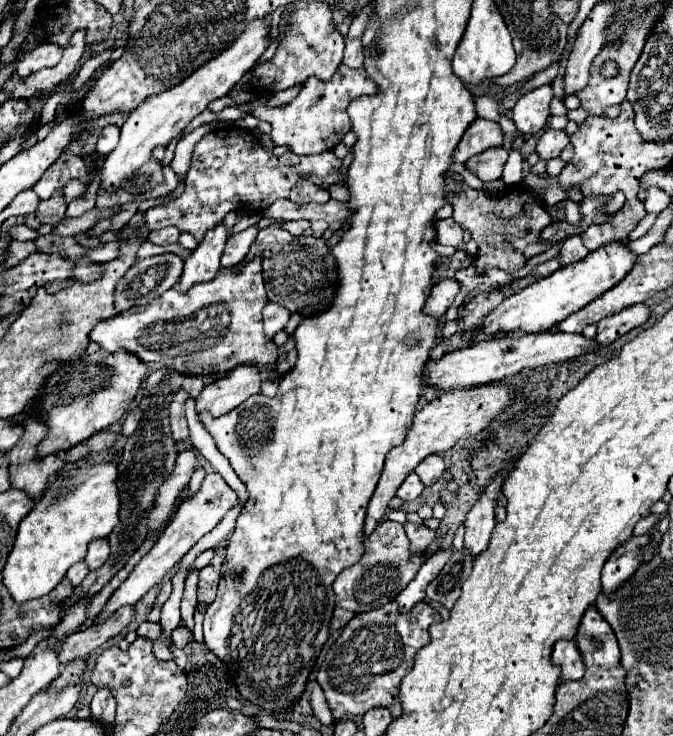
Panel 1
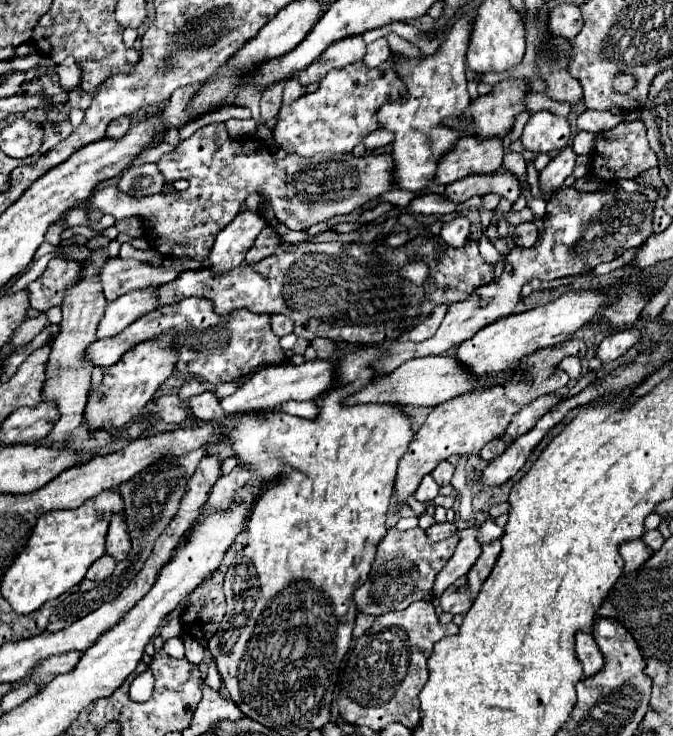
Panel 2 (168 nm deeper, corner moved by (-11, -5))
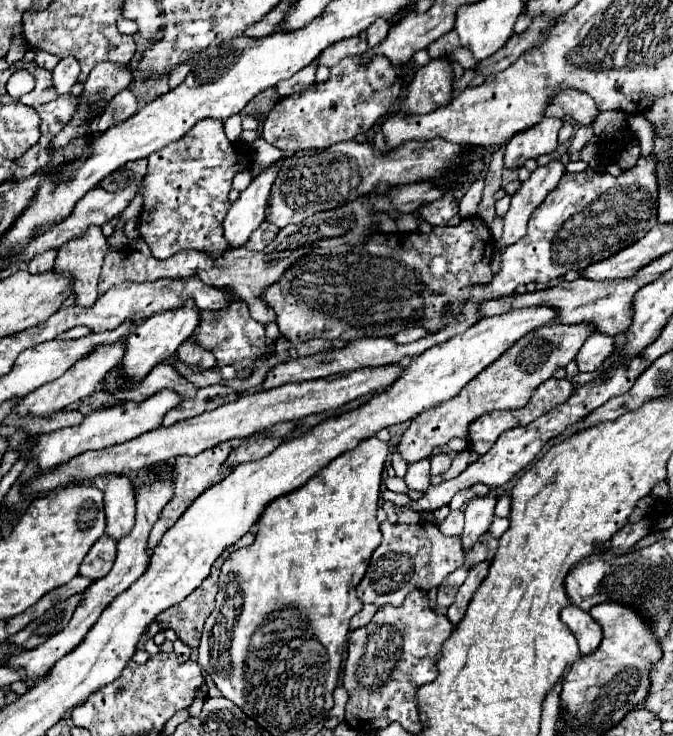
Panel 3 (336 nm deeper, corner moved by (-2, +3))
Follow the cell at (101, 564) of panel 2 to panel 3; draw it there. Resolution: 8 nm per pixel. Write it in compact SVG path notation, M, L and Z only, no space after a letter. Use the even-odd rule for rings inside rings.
M102 536L86 554L80 566L80 574L92 580L100 580L110 572L114 560L116 560L116 540L110 540L110 536Z

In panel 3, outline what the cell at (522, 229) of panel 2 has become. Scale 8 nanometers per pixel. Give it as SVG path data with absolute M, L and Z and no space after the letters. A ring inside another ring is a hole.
M552 160L548 166L540 166L532 172L532 176L522 182L522 186L512 196L512 204L508 214L504 216L504 232L498 240L502 248L516 244L526 234L526 224L532 212L544 202L548 192L552 192L564 174L564 164L560 160Z

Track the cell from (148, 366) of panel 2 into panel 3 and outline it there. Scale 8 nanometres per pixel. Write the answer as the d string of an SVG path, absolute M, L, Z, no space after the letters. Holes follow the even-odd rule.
M190 300L190 304L184 304L182 308L166 310L166 312L160 312L160 314L150 316L146 322L142 322L140 326L136 326L130 332L128 340L126 340L126 354L122 358L124 374L130 380L142 380L156 364L168 360L178 350L178 346L186 338L192 336L192 332L196 330L198 322L200 322L200 310L194 304L194 300Z

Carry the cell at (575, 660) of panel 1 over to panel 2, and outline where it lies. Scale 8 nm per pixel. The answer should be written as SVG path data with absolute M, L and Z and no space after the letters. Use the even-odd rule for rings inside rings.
M577 632L575 652L577 652L577 658L579 658L581 666L583 666L583 676L585 678L595 676L603 668L603 654L601 654L601 650L595 644L595 640L593 640L591 634Z

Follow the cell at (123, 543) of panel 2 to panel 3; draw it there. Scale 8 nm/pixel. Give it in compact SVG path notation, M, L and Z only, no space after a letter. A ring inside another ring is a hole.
M98 476L94 486L104 492L106 534L114 540L124 538L134 526L136 494L128 476Z

